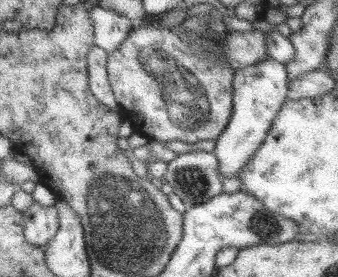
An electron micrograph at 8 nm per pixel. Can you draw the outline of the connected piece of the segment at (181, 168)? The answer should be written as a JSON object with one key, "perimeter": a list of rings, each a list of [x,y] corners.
{"perimeter":[[[193,151],[191,153],[183,153],[177,155],[173,161],[166,163],[166,173],[163,175],[163,183],[171,185],[173,192],[182,200],[187,202],[187,205],[203,203],[212,197],[217,197],[223,193],[222,177],[219,174],[219,160],[214,153],[206,153],[205,151]]]}

